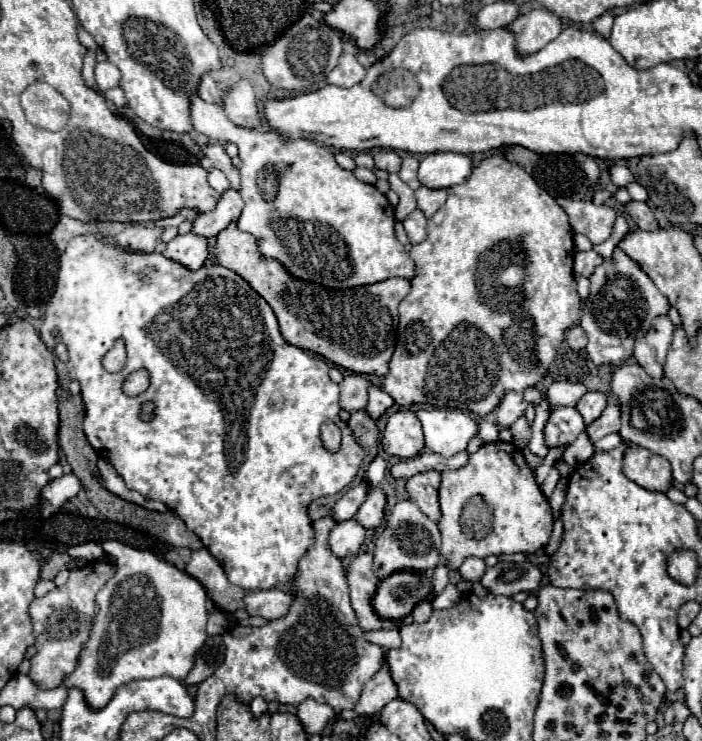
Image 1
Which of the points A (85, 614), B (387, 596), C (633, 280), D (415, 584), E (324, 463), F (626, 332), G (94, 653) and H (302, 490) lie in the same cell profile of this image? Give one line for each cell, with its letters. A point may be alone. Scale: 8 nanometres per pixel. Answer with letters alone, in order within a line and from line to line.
A
B D
C F
E H
G

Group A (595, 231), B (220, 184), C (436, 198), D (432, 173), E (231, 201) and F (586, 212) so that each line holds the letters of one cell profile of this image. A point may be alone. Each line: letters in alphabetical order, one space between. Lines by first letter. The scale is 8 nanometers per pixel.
A F
B
C
D
E

